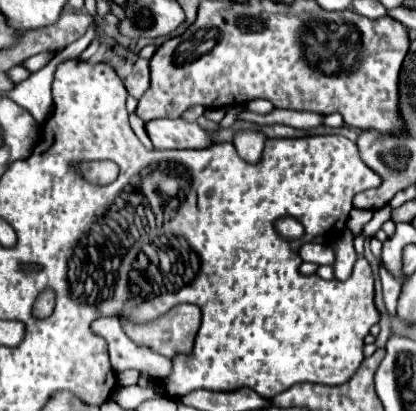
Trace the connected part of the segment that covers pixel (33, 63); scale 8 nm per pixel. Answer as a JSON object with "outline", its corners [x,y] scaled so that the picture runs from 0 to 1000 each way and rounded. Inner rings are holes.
{"outline":[[[115,127],[115,131],[91,131],[91,136],[82,136],[82,141],[67,141],[67,151],[58,151],[53,161],[63,161],[63,170],[77,170],[77,175],[87,175],[87,170],[96,170],[115,146],[125,141],[125,131]]]}

